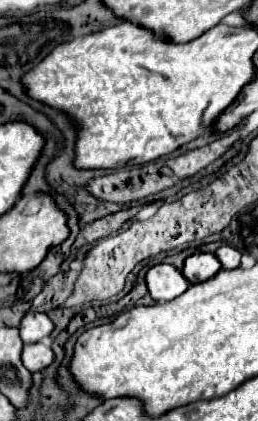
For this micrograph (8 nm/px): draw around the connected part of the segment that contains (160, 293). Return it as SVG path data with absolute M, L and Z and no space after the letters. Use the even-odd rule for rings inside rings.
M154 265L146 273L146 287L154 301L172 301L188 289L188 281L172 265Z

